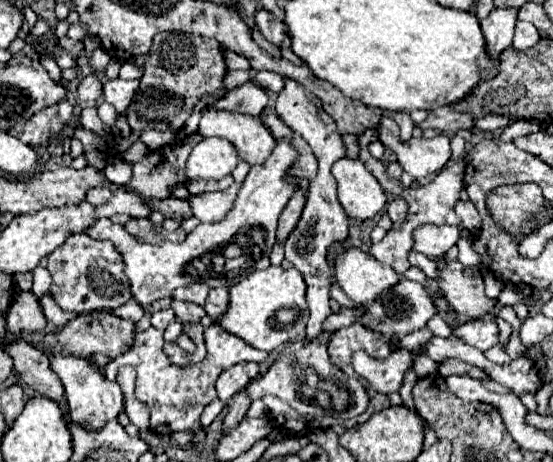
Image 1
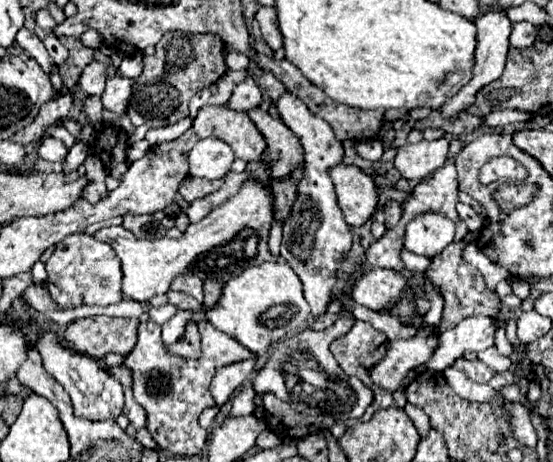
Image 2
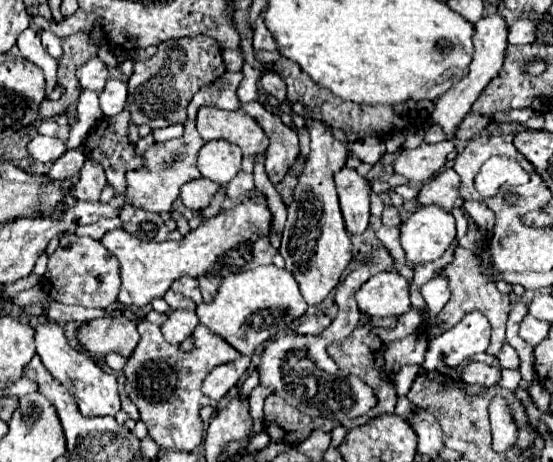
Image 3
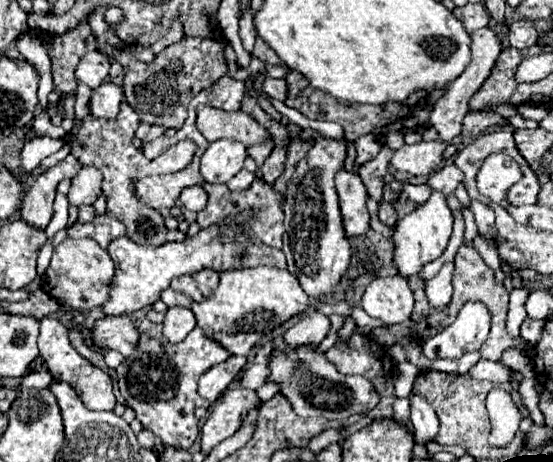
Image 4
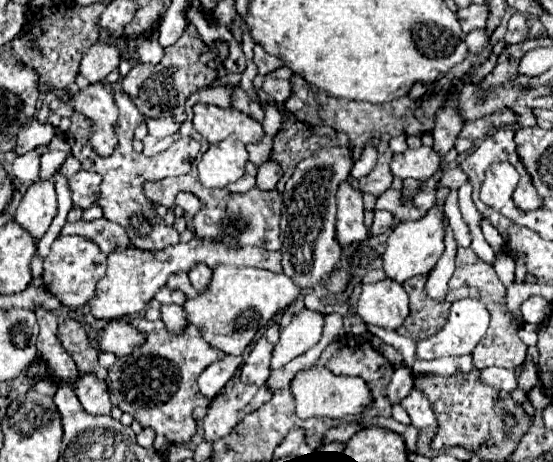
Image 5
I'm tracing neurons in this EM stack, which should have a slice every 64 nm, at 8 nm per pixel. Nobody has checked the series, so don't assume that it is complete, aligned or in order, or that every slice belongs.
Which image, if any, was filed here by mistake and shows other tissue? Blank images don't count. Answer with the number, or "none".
none

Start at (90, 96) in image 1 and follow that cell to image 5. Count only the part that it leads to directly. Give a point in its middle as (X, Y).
(100, 61)

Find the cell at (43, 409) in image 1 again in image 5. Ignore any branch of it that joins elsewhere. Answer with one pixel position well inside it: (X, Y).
(33, 430)

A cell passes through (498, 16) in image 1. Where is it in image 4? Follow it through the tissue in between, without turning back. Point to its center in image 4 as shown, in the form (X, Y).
(448, 112)

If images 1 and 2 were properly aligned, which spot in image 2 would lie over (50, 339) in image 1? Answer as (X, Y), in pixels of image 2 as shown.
(49, 338)

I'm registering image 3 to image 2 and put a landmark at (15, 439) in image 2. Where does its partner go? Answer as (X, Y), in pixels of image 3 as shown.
(14, 437)

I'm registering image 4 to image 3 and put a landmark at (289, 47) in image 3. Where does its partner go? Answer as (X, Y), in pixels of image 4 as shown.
(289, 51)

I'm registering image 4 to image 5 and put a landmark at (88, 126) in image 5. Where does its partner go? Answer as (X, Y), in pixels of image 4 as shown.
(86, 127)

